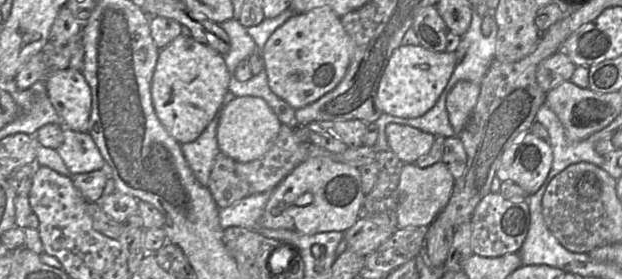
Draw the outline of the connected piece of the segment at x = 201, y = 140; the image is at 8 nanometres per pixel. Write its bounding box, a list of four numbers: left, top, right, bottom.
[181,92,236,187]

